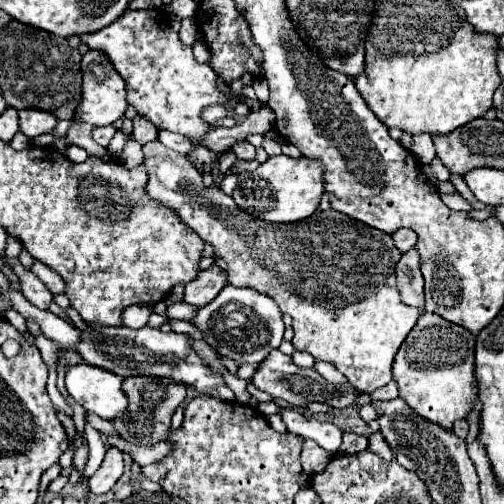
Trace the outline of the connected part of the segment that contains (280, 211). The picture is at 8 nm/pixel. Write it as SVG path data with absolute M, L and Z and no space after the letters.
M280 155L280 157L270 157L252 173L240 173L232 199L242 211L258 219L270 223L294 223L310 217L318 209L322 193L324 193L322 163L308 157L292 159Z

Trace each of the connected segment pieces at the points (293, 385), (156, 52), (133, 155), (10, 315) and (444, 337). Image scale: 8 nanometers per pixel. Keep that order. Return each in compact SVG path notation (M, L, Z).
M278 349L270 351L270 355L262 363L258 363L258 369L256 369L256 373L252 375L250 381L254 383L256 389L270 393L276 401L288 403L290 407L306 407L308 403L318 401L318 403L328 403L330 407L344 409L344 407L352 405L356 395L358 395L358 391L352 385L330 387L330 383L326 383L326 379L322 379L322 375L318 375L318 371L296 367L292 363L292 357L280 353Z
M126 9L126 15L110 23L110 27L102 27L102 31L82 35L80 39L90 49L102 49L110 57L116 71L126 81L128 103L136 107L138 115L152 121L158 129L180 133L190 139L192 151L186 157L200 173L212 173L214 165L220 163L220 157L232 153L230 149L224 153L214 153L204 145L204 137L212 131L212 125L202 119L202 111L208 105L226 105L230 95L218 89L212 67L198 63L192 47L180 41L178 33L170 27L170 17L166 17L166 11Z
M135 140L127 141L125 147L119 157L119 160L123 165L131 169L137 165L140 165L144 159L142 146Z
M13 309L9 310L8 312L5 312L4 317L7 321L10 321L10 323L20 331L20 333L24 333L27 330L26 320L17 311Z
M434 313L420 315L416 327L410 331L394 359L394 379L400 397L416 415L452 431L454 421L464 419L472 411L478 399L478 385L474 379L474 343L476 337L464 327Z

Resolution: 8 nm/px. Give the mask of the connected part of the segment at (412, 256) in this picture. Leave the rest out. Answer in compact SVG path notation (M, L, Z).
M416 249L406 251L396 267L396 277L402 301L424 311L424 277L418 263L420 263L418 251Z

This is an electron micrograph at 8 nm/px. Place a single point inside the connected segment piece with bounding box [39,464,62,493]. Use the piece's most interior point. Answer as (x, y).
(53, 472)

